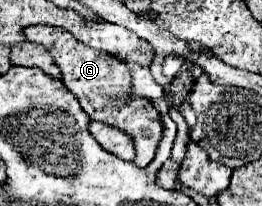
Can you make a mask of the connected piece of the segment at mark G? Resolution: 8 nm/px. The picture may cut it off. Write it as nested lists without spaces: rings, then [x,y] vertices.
[[[27,26],[23,30],[25,40],[41,44],[43,48],[47,48],[47,52],[51,54],[51,58],[55,60],[55,64],[61,70],[61,80],[67,86],[69,92],[75,94],[75,98],[79,100],[81,108],[85,110],[85,114],[91,120],[97,122],[105,122],[125,134],[131,136],[133,144],[135,144],[135,164],[139,168],[149,166],[149,162],[155,156],[157,150],[157,142],[161,138],[163,132],[163,124],[159,118],[159,112],[153,108],[153,104],[145,98],[135,98],[133,102],[125,104],[125,96],[131,90],[131,74],[129,68],[125,64],[121,64],[119,60],[115,60],[111,54],[101,52],[101,50],[93,50],[89,46],[85,46],[83,42],[77,42],[73,38],[73,34],[69,34],[67,30],[55,28],[55,26]]]

